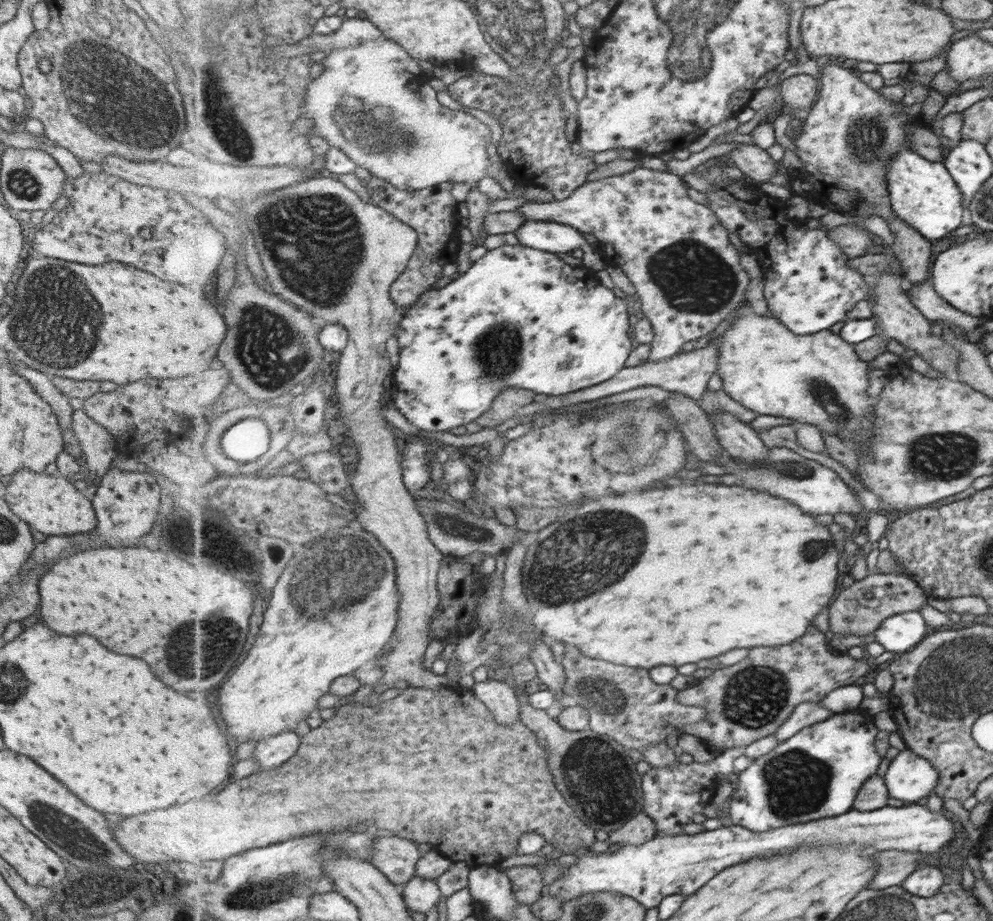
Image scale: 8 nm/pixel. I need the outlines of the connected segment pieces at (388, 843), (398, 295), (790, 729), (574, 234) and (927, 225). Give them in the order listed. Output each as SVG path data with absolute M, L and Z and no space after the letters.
M386 833L376 840L371 861L389 880L403 887L415 876L422 856L416 841Z
M372 176L366 186L366 191L377 206L388 210L393 216L416 229L419 234L416 255L400 274L400 278L392 284L391 297L399 308L415 303L443 276L443 266L457 262L457 253L461 246L458 233L461 200L453 198L453 185L449 182L423 190L401 190L380 177Z
M804 702L793 712L793 715L785 722L784 726L774 736L785 742L795 736L801 730L809 726L817 725L819 722L829 720L835 715L832 710L825 708L820 702Z
M526 220L515 232L520 244L544 252L584 252L583 264L595 271L605 270L606 258L596 253L580 230L557 221Z
M909 146L899 149L889 164L889 196L890 210L907 226L913 227L923 239L931 243L935 238L945 236L947 232L955 230L961 222L961 191L955 186L951 174L943 164L925 160Z

